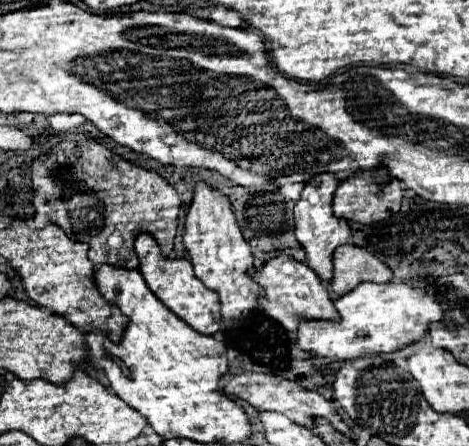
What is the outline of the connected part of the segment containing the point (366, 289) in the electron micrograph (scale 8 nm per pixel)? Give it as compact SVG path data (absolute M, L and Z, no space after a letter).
M361 282L351 292L339 296L335 308L339 320L299 320L297 338L291 342L291 348L323 360L353 360L369 354L393 352L415 342L429 328L429 322L439 322L443 318L443 308L431 294L419 292L405 282Z

